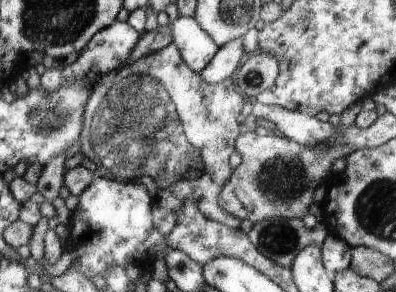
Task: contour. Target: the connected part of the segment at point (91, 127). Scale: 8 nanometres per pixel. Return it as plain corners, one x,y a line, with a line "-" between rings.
174,42
169,46
135,59
126,67
107,75
90,90
83,117
83,131
78,138
83,155
98,165
99,175
119,181
133,181
143,185
153,197
154,224
166,233
174,229
182,202
191,197
209,220
219,221
232,229
239,229
242,220
227,214
218,203
223,185
233,174
229,158
239,136
237,116
245,106
245,98
237,92
231,77
218,83
208,83
203,76
182,59

